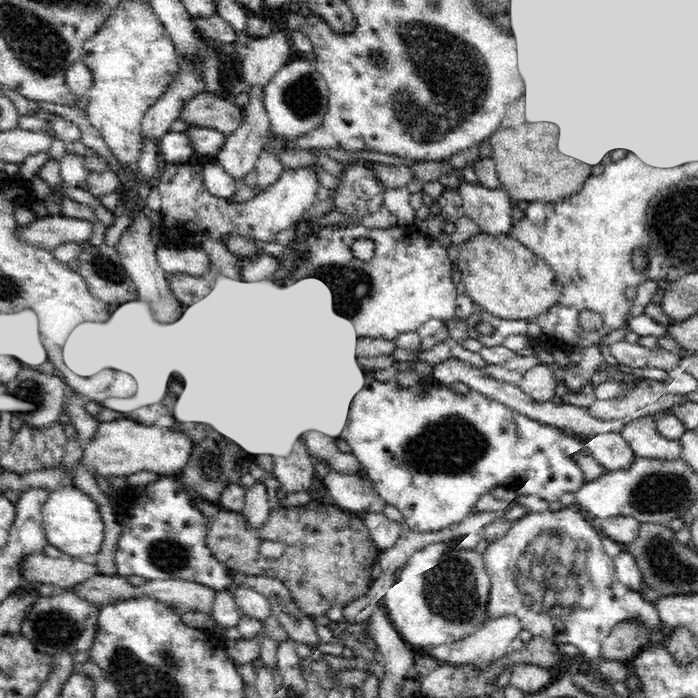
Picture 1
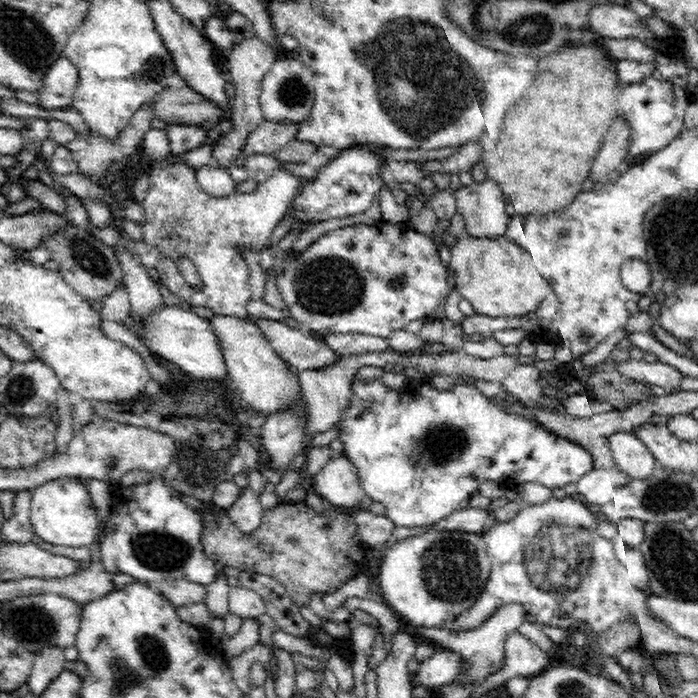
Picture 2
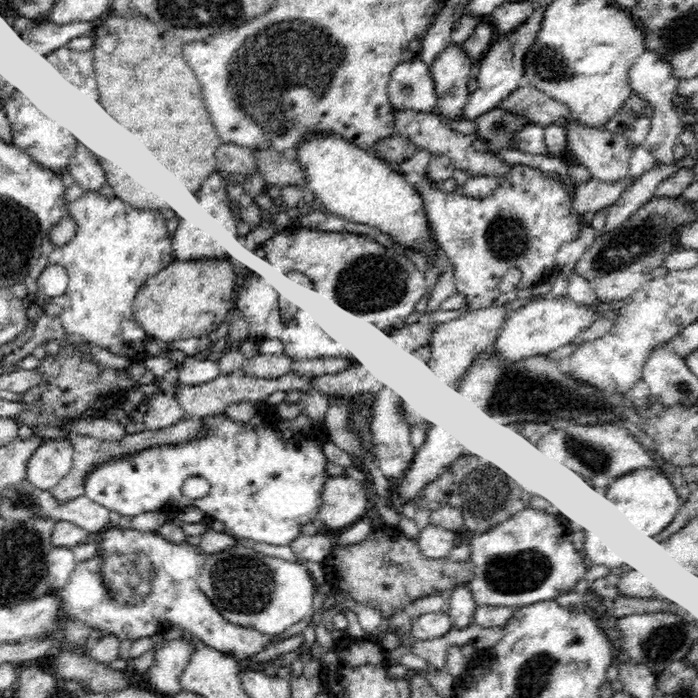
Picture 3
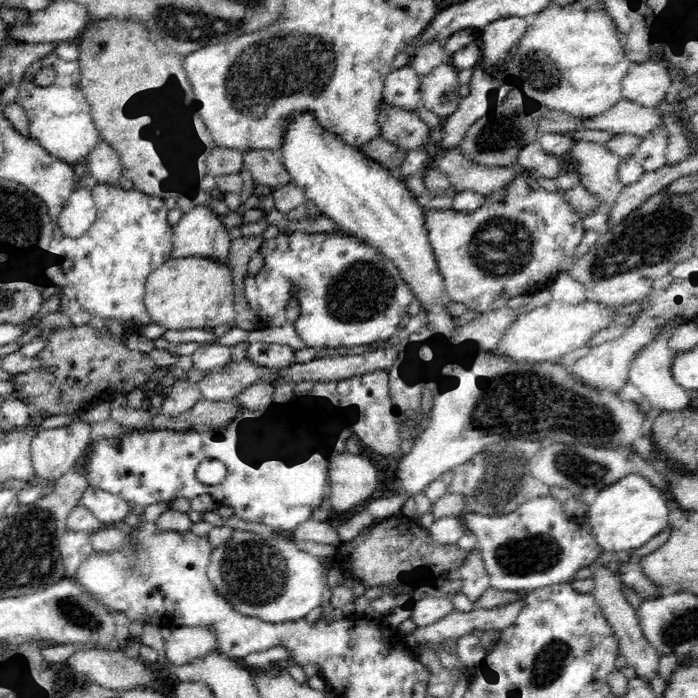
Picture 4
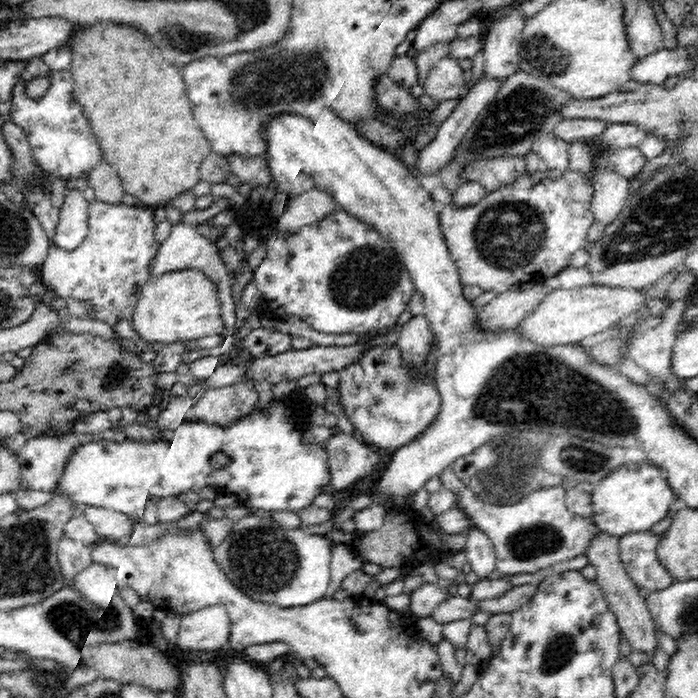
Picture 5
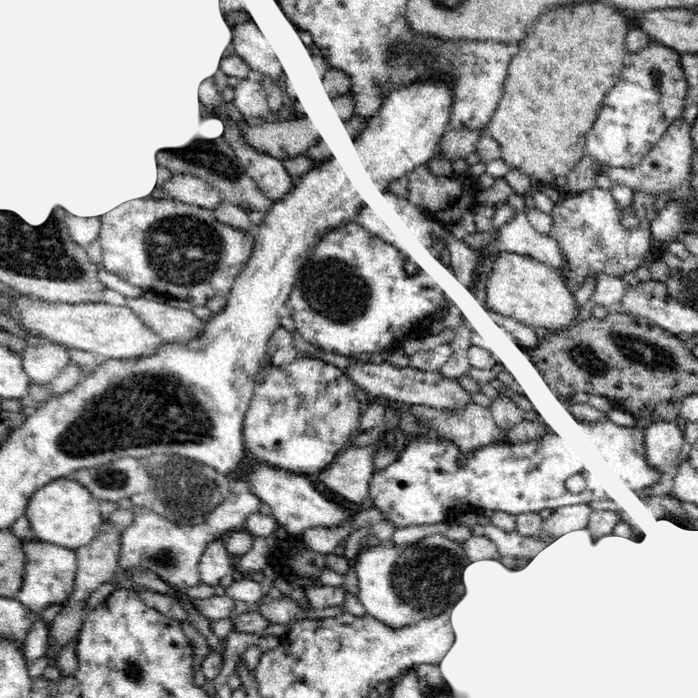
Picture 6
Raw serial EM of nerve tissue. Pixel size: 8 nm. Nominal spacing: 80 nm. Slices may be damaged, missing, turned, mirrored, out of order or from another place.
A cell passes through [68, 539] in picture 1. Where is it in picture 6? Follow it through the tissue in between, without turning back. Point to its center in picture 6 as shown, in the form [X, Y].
[63, 514]

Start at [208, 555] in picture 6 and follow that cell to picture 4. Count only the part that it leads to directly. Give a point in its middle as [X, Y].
[475, 579]

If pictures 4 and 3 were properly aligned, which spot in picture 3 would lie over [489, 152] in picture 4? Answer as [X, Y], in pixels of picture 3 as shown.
[497, 142]

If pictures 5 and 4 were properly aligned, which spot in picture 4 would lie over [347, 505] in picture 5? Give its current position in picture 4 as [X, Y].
[341, 516]

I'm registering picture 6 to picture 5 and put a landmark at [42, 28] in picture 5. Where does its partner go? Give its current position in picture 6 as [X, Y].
[651, 16]

